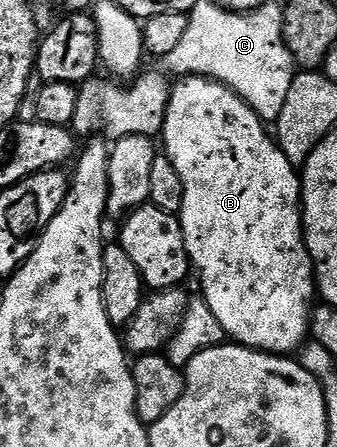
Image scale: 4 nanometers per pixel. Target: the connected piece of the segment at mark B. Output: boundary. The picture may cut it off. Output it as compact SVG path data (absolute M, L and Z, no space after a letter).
M187 76L172 85L167 115L163 121L161 141L163 141L164 147L162 146L162 149L168 160L173 164L173 168L177 168L177 172L181 176L181 184L185 184L185 204L177 217L183 225L185 248L187 255L191 257L191 265L197 274L199 270L199 282L203 285L201 297L209 304L209 308L213 308L213 316L217 316L217 324L221 324L224 335L232 343L248 346L251 350L262 350L265 354L294 355L303 343L308 341L313 306L307 301L313 296L316 297L317 294L315 267L311 264L307 244L303 240L300 171L293 164L289 164L285 152L279 147L278 141L269 133L263 119L258 118L247 107L245 100L241 100L241 96L237 96L228 86L223 86L220 82L213 81L212 78Z

